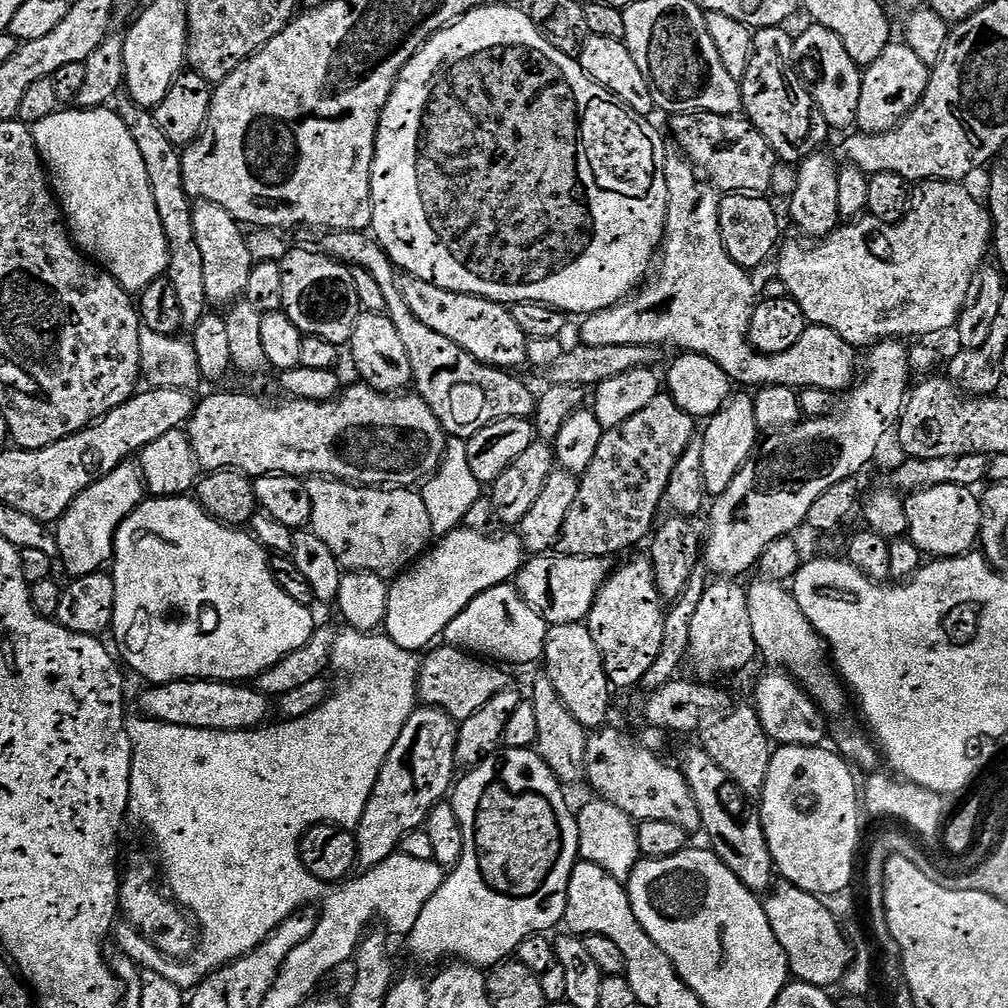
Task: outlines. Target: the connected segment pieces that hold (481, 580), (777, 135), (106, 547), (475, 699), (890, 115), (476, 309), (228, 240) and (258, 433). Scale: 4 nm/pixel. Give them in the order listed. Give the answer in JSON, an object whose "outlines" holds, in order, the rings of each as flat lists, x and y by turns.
{"outlines":[[[456,529,441,537,407,571,389,585,384,632,396,645,411,652,427,649,478,596,498,584,509,583,522,569,526,558,519,535,495,536]],[[787,27,757,28,752,38,750,66,740,81,743,115,770,142,781,161,799,162,821,151,828,140,830,129,822,110,814,102,811,91,795,72,794,36]],[[135,459,124,460,110,474,98,478,66,510,62,519,54,525,56,556,64,563,69,577,89,576,101,571,112,560,112,547,122,522,146,499,146,485,139,463]],[[433,647,427,653,429,656,423,657,420,665,418,696,427,707,441,708,449,718,459,722,470,718,470,714,482,710,482,706,486,706,486,702,490,702,490,698,494,698,494,694,509,688,510,680,503,672,503,670,505,671,503,667,466,652,462,648,443,647]],[[893,42,882,50,878,62,867,65,862,72,862,94,858,98,858,114,855,127,862,132,878,134,897,128,904,117,909,116,914,106,928,89,930,66,918,58,916,51,907,42]],[[408,276,401,283,406,306,423,322,430,326,434,334,442,334,454,342,466,354,470,354,479,364,487,364,489,368,520,370,528,364,528,335,514,322,514,314,507,304,499,304,496,300,488,300,485,296,471,296,465,292,446,290,437,284,422,282,417,276]],[[197,203,192,209,192,217,194,218,194,238,198,242,198,250,202,250,202,271,206,278,206,294,208,295,209,305,231,305,243,297,246,282,250,282,250,274,254,263,250,258,250,246,245,229,240,221,233,218,226,210,222,210,220,204]],[[356,382,353,388,345,387,340,395,334,400,323,400,322,402,310,402,309,400,293,400,284,398,281,404,267,404,256,396,247,396,244,392,216,392,203,401,197,403,186,425,186,431,190,442,194,446,196,463,205,473,217,472,218,470,233,469,244,473,249,478,258,476,299,476,301,478,331,478,343,480,345,484,357,486,383,486,385,488,412,488,433,476,440,468,444,460,444,451,448,449,449,437,444,428,434,418,434,410,426,406,421,396,415,394,389,394,387,392,376,392,363,382]]]}

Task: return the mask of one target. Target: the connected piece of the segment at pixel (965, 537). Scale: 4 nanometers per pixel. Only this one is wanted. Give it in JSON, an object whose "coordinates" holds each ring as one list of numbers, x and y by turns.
{"coordinates":[[949,484,933,488,924,486,905,499,904,509,908,519,907,539,914,541,925,557,963,556,977,547,982,510,980,496,973,489]]}

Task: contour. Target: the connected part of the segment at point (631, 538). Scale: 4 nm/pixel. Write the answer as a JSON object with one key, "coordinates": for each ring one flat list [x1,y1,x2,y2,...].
{"coordinates":[[661,394,634,418,626,418,622,426,605,430,594,462,579,477,578,498,562,522,555,551,574,558,613,558,639,540,647,541,658,520,656,511,664,504,670,474,674,474,686,446,697,439,696,424,672,396]]}

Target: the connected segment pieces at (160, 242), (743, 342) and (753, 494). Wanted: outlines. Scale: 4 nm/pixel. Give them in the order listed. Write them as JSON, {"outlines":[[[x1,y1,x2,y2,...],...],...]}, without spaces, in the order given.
{"outlines":[[[73,107,71,110,58,110,50,114,50,118,42,118,42,122,31,125,32,137,36,143,36,149,44,167,50,177,53,193,62,209,62,215,66,221,68,235,73,244,88,257,89,260,100,265,104,271,113,276,127,292,139,294,144,291,150,282,161,279,168,271,168,243,166,242,166,230,162,230,162,218,158,214,158,206,154,206,154,194,150,190,150,178,146,178,146,166,142,162,142,153,130,138,130,130,126,130,126,122,111,107,81,108]],[[669,155,664,161,668,209,662,245,664,265,661,266,660,273,656,277,653,275,643,285,642,290,633,291,628,299,620,301,612,308,583,317,579,321,579,343,586,346,665,346,664,344,669,344,672,348,680,348,676,350,681,353,693,352,718,362,718,366,728,375,733,385,747,386,752,390,766,386,786,386,797,390,821,388,833,394,840,394,851,389,858,376,857,349,845,342,838,334,834,334,834,330,817,324,805,327,802,341,804,352,793,350,773,356,762,356,752,347,752,343,748,341,750,315,748,300,757,299,756,288,748,277,751,275,732,261,730,254,726,254,726,246,722,246,722,234,718,226,721,193,717,192,707,179,702,178,701,173,683,155,675,155]],[[881,340,867,349,868,357,862,360,862,379,843,397,844,412,801,419,799,424,785,432,765,435,759,441,752,457,744,463,742,470,738,470,734,482,730,482,728,489,715,497,707,509,708,540,706,536,702,560,709,573,720,578,740,578,743,572,751,568,753,571,770,542,779,536,792,536,795,528,807,521,810,506,822,493,838,482,861,475,859,472,875,458,888,431,897,427,910,395,909,349,902,345,900,340]]]}

